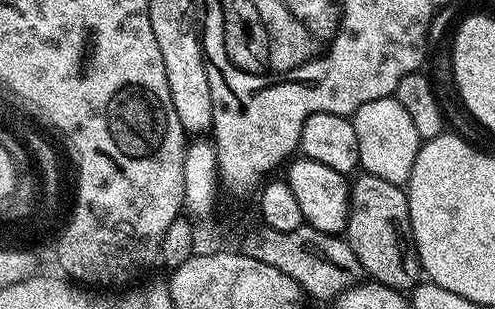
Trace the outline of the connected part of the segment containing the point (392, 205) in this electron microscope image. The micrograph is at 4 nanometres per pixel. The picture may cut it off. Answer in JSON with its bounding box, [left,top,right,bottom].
[346,173,424,293]

